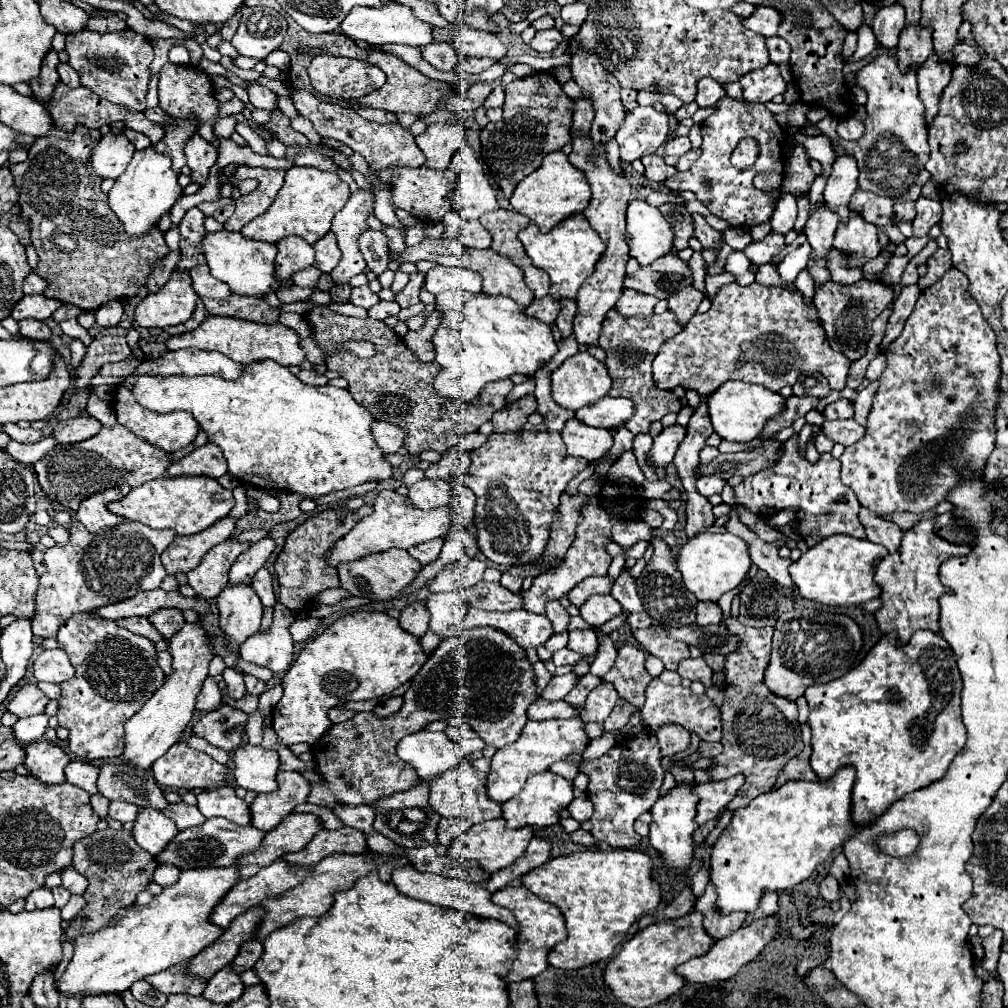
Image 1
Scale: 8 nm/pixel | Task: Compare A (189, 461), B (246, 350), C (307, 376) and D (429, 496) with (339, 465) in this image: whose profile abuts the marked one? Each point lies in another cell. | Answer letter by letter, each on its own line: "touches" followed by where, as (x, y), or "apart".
A: touches (222, 453)
B: touches (267, 359)
C: touches (307, 384)
D: apart

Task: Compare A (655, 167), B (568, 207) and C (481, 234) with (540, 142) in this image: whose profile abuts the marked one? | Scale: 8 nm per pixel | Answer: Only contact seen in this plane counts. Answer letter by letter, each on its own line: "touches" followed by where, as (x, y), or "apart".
A: apart
B: touches (532, 171)
C: apart

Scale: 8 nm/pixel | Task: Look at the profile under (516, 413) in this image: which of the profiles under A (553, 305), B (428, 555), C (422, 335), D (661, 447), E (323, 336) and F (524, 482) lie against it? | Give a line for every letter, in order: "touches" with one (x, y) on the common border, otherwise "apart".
A: apart
B: apart
C: apart
D: apart
E: touches (497, 410)
F: touches (507, 432)

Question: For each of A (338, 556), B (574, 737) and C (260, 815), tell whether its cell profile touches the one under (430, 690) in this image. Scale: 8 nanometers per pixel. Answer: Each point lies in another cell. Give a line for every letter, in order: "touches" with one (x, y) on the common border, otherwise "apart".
A: apart
B: touches (516, 739)
C: touches (308, 792)

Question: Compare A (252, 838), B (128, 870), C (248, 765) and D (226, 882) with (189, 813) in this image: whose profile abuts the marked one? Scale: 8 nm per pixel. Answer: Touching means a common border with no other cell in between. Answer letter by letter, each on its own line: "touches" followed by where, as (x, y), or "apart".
A: touches (193, 825)
B: apart
C: apart
D: apart

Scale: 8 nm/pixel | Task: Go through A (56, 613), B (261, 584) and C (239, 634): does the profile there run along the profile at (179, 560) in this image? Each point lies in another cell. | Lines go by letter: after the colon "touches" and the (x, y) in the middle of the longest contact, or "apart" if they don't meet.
A: touches (163, 552)
B: apart
C: apart

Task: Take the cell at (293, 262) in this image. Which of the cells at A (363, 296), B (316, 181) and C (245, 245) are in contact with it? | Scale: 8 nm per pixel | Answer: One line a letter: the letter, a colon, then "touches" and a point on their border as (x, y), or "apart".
A: apart
B: touches (296, 236)
C: touches (275, 266)

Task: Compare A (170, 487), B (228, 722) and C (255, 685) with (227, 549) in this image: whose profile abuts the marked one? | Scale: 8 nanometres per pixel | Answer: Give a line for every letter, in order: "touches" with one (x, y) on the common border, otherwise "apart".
A: apart
B: apart
C: apart

